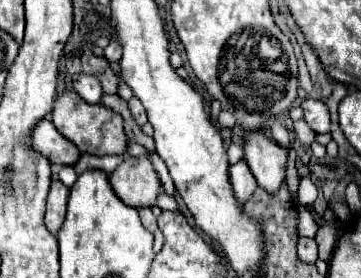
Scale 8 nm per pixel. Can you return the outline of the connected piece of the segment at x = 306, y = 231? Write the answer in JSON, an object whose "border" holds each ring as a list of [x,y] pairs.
{"border":[[[299,206],[297,208],[297,230],[299,230],[299,236],[309,236],[313,238],[315,232],[317,232],[317,222],[313,220],[311,212],[305,208],[305,206]]]}

